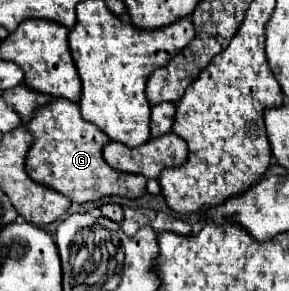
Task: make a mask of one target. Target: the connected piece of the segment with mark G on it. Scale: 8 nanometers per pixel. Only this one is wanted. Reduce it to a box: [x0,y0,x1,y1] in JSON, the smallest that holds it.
[26,98,146,202]

